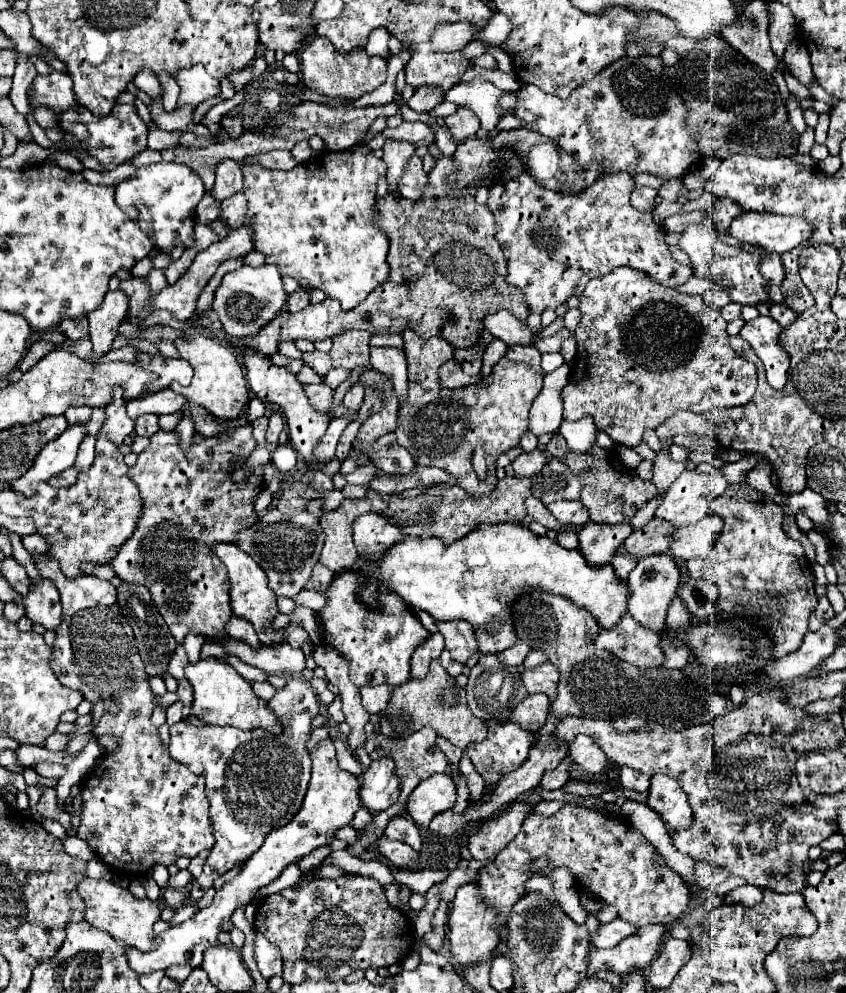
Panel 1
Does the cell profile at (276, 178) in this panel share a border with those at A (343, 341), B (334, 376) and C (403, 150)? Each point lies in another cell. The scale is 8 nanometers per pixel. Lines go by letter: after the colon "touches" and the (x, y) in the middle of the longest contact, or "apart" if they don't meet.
A: apart
B: apart
C: touches (385, 165)

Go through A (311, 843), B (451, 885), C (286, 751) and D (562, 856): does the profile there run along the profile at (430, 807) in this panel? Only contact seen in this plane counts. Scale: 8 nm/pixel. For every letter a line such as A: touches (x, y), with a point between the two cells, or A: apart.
A: apart
B: apart
C: apart
D: apart

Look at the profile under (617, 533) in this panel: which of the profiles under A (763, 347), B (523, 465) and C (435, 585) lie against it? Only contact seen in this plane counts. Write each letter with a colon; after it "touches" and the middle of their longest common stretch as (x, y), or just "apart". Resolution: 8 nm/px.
A: apart
B: apart
C: touches (588, 562)

